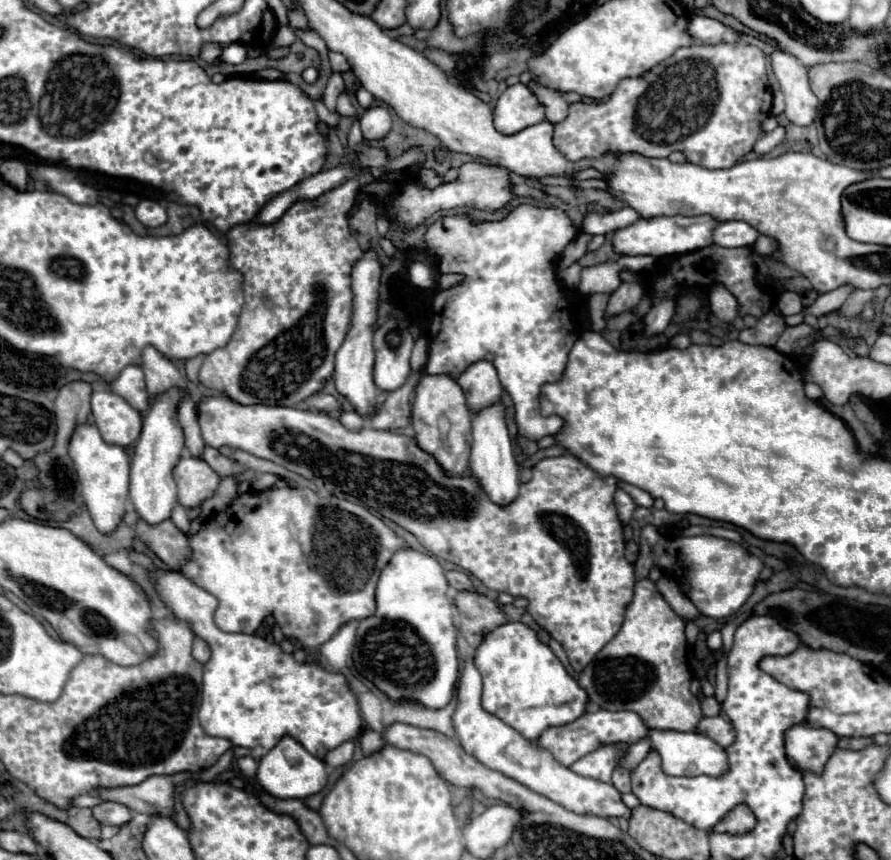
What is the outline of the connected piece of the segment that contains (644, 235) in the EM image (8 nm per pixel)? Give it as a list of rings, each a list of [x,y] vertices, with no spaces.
[[[709,215],[699,217],[657,217],[657,219],[637,219],[633,225],[617,229],[613,237],[613,247],[621,255],[653,255],[653,257],[669,257],[669,255],[685,255],[691,251],[699,251],[711,245],[711,233],[717,225]]]

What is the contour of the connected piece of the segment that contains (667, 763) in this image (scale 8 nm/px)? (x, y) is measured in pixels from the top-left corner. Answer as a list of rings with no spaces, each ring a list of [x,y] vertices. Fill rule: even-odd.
[[[651,729],[645,739],[629,743],[629,751],[617,761],[617,765],[633,771],[653,751],[661,757],[661,767],[663,767],[663,773],[667,773],[667,775],[711,775],[711,777],[719,777],[727,771],[725,749],[721,745],[713,743],[713,739],[699,735],[699,733],[693,733],[693,731],[683,733],[683,731],[659,731],[659,729]]]

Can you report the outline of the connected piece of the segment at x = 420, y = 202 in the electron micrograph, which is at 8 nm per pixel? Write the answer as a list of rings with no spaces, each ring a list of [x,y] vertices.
[[[469,161],[459,167],[459,175],[455,181],[441,183],[435,189],[429,189],[423,181],[407,181],[401,187],[401,191],[395,197],[391,197],[387,213],[399,229],[411,231],[423,225],[437,211],[455,211],[455,209],[465,209],[465,207],[475,207],[475,209],[489,211],[489,213],[501,211],[513,199],[511,187],[513,183],[509,177],[509,169],[501,165],[485,165],[479,161]]]

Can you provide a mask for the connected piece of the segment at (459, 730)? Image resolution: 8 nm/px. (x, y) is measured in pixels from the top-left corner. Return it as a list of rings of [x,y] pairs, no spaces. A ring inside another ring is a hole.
[[[469,657],[465,663],[465,669],[461,671],[459,687],[459,705],[453,715],[455,733],[459,737],[461,747],[479,759],[485,767],[501,771],[503,775],[519,781],[521,785],[533,789],[539,795],[545,795],[547,799],[563,805],[565,809],[579,813],[579,815],[595,815],[603,819],[629,819],[631,809],[621,801],[621,793],[611,783],[601,783],[595,779],[581,777],[573,773],[569,767],[561,767],[549,751],[541,751],[533,747],[525,737],[521,737],[513,727],[505,725],[495,715],[487,713],[481,707],[481,675],[473,665],[473,659]]]

